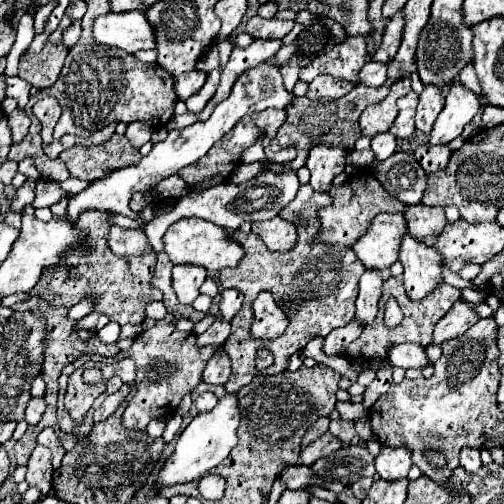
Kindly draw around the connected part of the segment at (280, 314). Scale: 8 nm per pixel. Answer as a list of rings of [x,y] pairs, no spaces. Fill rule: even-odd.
[[[262,291],[256,297],[252,309],[254,309],[254,321],[250,327],[250,333],[254,339],[270,341],[280,337],[286,331],[288,327],[286,313],[278,307],[272,291]]]

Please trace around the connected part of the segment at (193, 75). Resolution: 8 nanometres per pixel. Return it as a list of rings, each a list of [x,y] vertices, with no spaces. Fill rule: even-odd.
[[[194,69],[194,71],[186,73],[186,75],[178,75],[178,77],[176,77],[174,91],[176,91],[178,99],[186,101],[190,95],[194,95],[194,93],[198,93],[198,91],[202,89],[204,81],[206,81],[206,73]]]

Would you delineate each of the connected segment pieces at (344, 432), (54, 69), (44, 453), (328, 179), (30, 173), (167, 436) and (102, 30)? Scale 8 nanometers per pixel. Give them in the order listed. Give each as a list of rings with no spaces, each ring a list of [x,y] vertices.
[[[342,419],[330,421],[330,433],[336,439],[340,439],[344,445],[356,445],[358,443],[358,435],[354,431],[354,423],[348,423],[348,421],[342,421]]]
[[[64,43],[46,45],[40,51],[40,55],[20,61],[20,67],[30,65],[30,69],[28,71],[20,71],[18,69],[18,77],[26,79],[30,85],[34,85],[38,89],[46,89],[58,79],[58,75],[62,71],[62,65],[64,65],[66,53],[68,53],[68,49],[64,47]]]
[[[38,445],[28,461],[26,483],[38,487],[44,495],[52,489],[52,467],[50,467],[50,449]]]
[[[316,145],[310,149],[306,167],[310,169],[310,185],[314,191],[330,191],[332,179],[344,171],[346,153],[336,147]]]
[[[29,158],[24,159],[18,164],[18,171],[24,174],[27,178],[36,181],[41,178],[41,175],[38,173],[33,161],[29,161]]]
[[[174,413],[174,415],[168,417],[168,421],[166,421],[166,429],[164,429],[164,435],[162,435],[164,443],[170,443],[170,441],[174,439],[174,435],[176,435],[178,429],[180,429],[180,423],[182,423],[182,417],[180,417],[178,413]]]
[[[142,11],[106,13],[94,19],[92,33],[96,43],[118,47],[126,53],[136,53],[140,49],[154,49],[154,31]]]

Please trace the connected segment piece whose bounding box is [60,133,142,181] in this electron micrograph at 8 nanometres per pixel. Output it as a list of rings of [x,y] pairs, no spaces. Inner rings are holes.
[[[112,135],[100,145],[74,145],[60,153],[60,161],[70,171],[70,177],[76,179],[96,179],[106,169],[122,169],[134,165],[142,159],[140,151],[130,147],[124,135]]]

